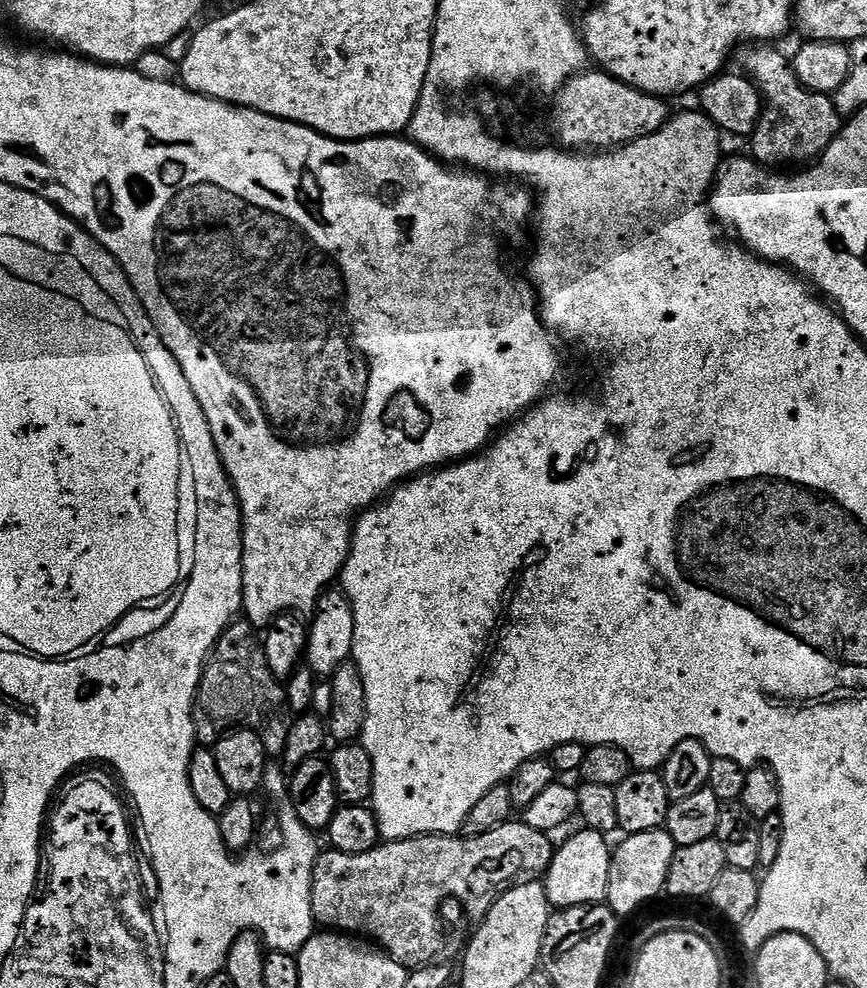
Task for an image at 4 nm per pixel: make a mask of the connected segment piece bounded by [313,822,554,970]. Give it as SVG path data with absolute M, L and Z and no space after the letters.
M509 822L498 826L498 830L490 830L490 834L482 834L481 836L415 836L412 840L390 840L381 843L374 850L370 850L366 854L342 854L335 850L321 851L317 858L317 864L313 870L313 918L317 925L323 926L328 930L335 930L341 934L355 934L357 937L363 938L365 941L371 942L379 946L388 955L392 956L404 968L415 970L418 968L426 968L430 964L437 963L441 959L440 956L444 952L444 928L440 918L440 907L444 900L457 900L466 913L467 919L473 922L483 920L484 915L494 906L494 902L498 902L498 898L503 892L509 892L513 884L527 882L533 878L540 878L548 871L548 867L552 864L552 853L554 844L551 844L549 833L534 830L529 824L523 822Z

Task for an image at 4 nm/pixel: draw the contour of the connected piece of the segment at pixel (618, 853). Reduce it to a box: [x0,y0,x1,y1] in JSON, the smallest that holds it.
[607,828,677,917]

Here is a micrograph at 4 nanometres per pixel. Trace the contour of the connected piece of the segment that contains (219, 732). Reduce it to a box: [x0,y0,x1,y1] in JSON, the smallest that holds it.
[194,619,294,757]

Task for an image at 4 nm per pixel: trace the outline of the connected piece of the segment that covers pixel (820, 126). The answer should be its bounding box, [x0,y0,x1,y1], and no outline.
[743,46,842,170]

